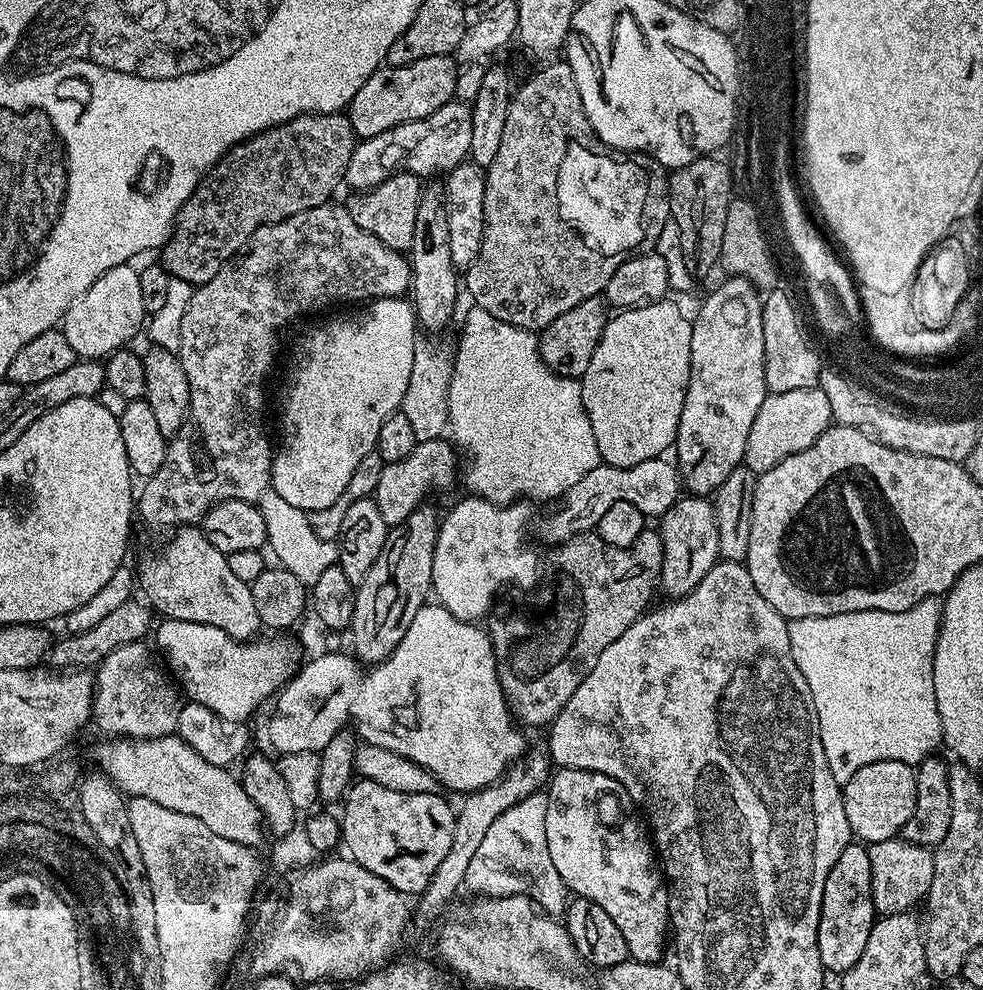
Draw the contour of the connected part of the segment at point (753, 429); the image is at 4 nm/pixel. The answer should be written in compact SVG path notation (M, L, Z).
M819 386L771 393L765 396L758 418L754 418L754 426L750 426L743 467L757 474L770 470L790 454L798 454L814 446L814 442L818 442L820 435L832 423L830 401Z

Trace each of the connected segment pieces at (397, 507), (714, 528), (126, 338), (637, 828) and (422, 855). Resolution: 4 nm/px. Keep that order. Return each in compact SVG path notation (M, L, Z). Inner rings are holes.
M441 438L417 443L416 449L402 462L385 464L382 478L378 478L378 486L374 493L378 511L382 514L382 522L389 526L402 523L414 509L429 499L432 488L448 488L458 480L456 456L458 460L457 449L447 439Z
M685 495L676 501L676 505L659 517L658 531L662 538L664 553L662 554L662 570L659 587L668 598L679 598L690 594L706 574L721 559L718 542L718 522L716 510L711 499L703 496Z
M127 263L106 270L106 274L102 274L102 278L98 278L98 282L94 282L94 286L86 290L86 294L73 300L64 313L62 330L66 334L66 342L74 346L77 357L90 360L107 358L131 345L128 343L135 338L136 331L139 328L141 331L146 313L142 306L142 293L138 287L138 271L132 267L131 263Z
M562 768L551 777L550 783L546 788L546 795L548 797L548 805L546 806L546 846L550 850L550 862L554 862L554 870L558 870L565 888L568 889L569 893L576 896L585 896L588 900L598 902L598 906L602 906L602 910L606 910L606 914L610 914L610 918L614 918L614 926L618 926L622 938L626 940L628 955L631 959L640 960L643 964L661 963L665 959L663 957L664 939L667 936L669 939L670 936L668 889L661 869L658 867L658 857L654 851L654 844L650 839L650 832L646 827L645 821L639 815L636 815L637 817L624 816L623 810L620 809L620 804L627 805L629 803L624 787L617 780L610 778L606 774L598 774L597 772L582 770L581 768Z
M360 778L349 787L342 807L342 840L344 836L347 855L378 874L397 893L423 893L452 845L456 821L453 805L448 805L440 794L386 790L386 786Z

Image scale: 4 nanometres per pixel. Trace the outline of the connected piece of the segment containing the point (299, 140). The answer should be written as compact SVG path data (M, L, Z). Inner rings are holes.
M305 114L287 120L276 128L235 144L227 156L201 179L192 196L176 216L174 234L162 249L162 263L168 275L193 286L210 282L218 270L247 245L248 239L263 224L282 222L302 210L322 206L333 199L336 187L341 187L358 137L344 114Z

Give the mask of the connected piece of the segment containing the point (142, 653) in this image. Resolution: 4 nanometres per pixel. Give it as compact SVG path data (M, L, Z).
M143 641L127 643L111 651L94 674L93 723L108 736L152 739L176 732L179 691L175 683L154 664Z

